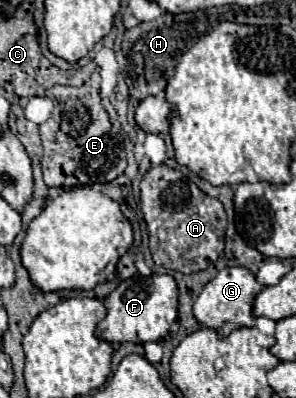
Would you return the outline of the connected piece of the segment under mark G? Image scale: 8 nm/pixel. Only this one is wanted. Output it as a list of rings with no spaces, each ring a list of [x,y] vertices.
[[[224,267],[216,273],[214,279],[210,279],[198,299],[194,301],[194,317],[210,327],[218,329],[222,335],[230,333],[238,327],[254,327],[256,317],[252,313],[254,297],[262,291],[262,285],[256,281],[256,275],[246,267]]]

